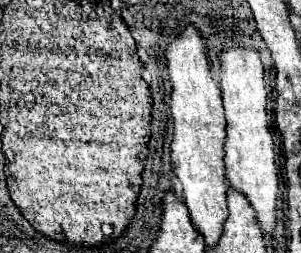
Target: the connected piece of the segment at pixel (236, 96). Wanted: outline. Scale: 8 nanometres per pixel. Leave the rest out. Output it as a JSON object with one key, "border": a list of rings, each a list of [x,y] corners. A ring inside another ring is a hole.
{"border":[[[225,46],[221,50],[221,90],[223,108],[227,118],[225,128],[225,174],[233,188],[243,192],[257,212],[257,220],[263,232],[273,234],[275,228],[275,200],[277,200],[277,166],[271,140],[271,128],[265,112],[267,92],[263,82],[263,64],[259,52],[249,46]]]}

